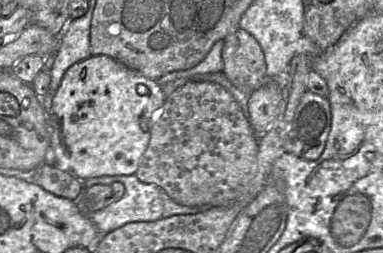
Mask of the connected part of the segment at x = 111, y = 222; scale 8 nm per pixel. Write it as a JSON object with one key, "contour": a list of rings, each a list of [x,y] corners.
{"contour":[[[135,174],[100,176],[87,178],[83,181],[85,185],[107,184],[120,182],[124,185],[125,192],[120,200],[110,204],[102,210],[87,213],[86,217],[96,226],[101,234],[108,234],[131,222],[153,222],[163,218],[163,201],[161,197],[162,189],[156,184],[146,184],[141,182]]]}

